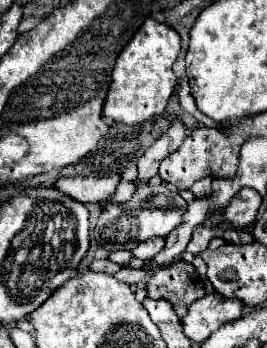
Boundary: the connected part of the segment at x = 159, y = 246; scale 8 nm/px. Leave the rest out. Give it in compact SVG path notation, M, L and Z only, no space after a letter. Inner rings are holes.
M151 238L151 240L147 240L147 242L137 244L137 246L131 250L131 256L133 256L133 258L141 258L141 260L151 260L155 254L159 254L159 252L163 250L163 244L165 244L163 238Z

